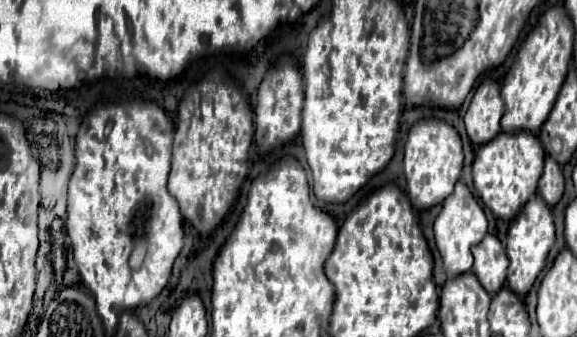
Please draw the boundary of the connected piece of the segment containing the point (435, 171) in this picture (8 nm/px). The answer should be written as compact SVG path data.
M420 119L410 127L406 153L404 153L404 173L408 179L408 197L418 209L430 209L454 191L454 183L460 179L462 171L462 141L458 131L444 119Z

